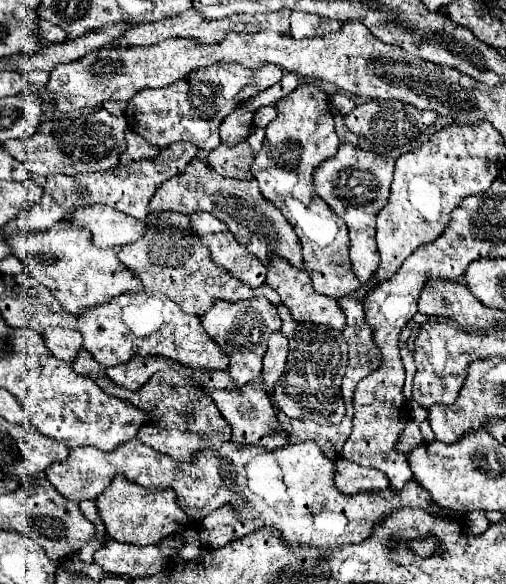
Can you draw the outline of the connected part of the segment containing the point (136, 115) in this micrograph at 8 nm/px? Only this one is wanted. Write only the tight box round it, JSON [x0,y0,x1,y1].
[125,64,283,152]

